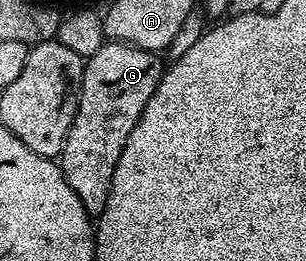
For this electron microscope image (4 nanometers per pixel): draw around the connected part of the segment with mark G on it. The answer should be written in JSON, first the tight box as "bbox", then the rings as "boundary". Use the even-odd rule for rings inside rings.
{"bbox":[57,42,165,218],"boundary":[[[104,42],[97,54],[86,57],[77,114],[57,163],[63,169],[65,182],[73,186],[73,194],[81,198],[81,206],[85,206],[92,218],[98,218],[105,210],[117,158],[121,158],[121,150],[125,150],[125,142],[129,142],[129,134],[133,134],[145,102],[153,98],[164,74],[165,64],[159,58],[148,48],[135,48],[122,42]]]}

